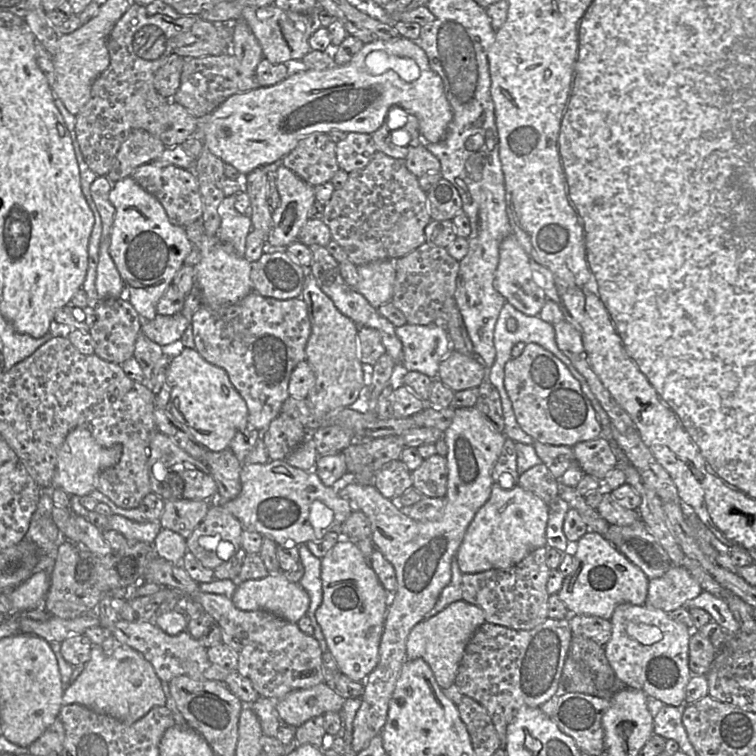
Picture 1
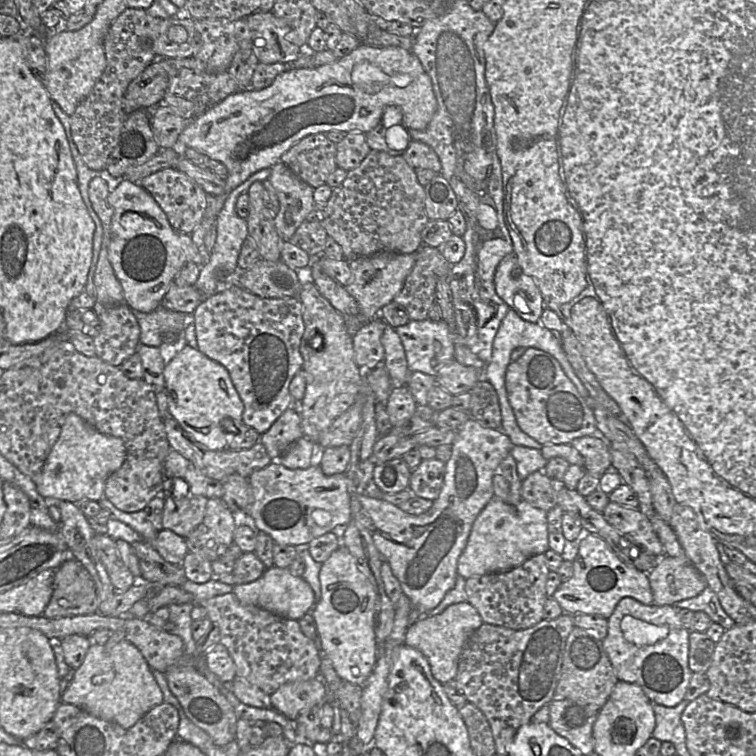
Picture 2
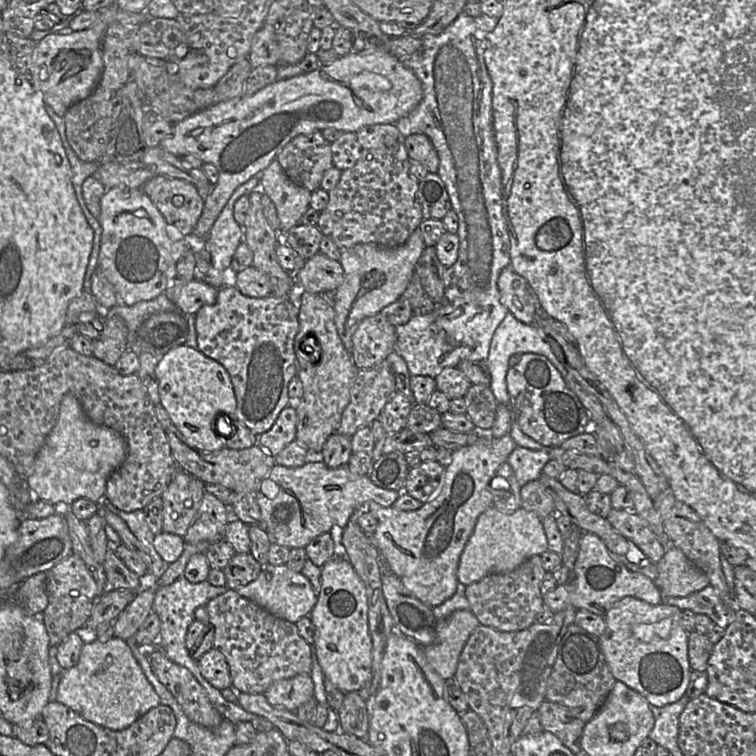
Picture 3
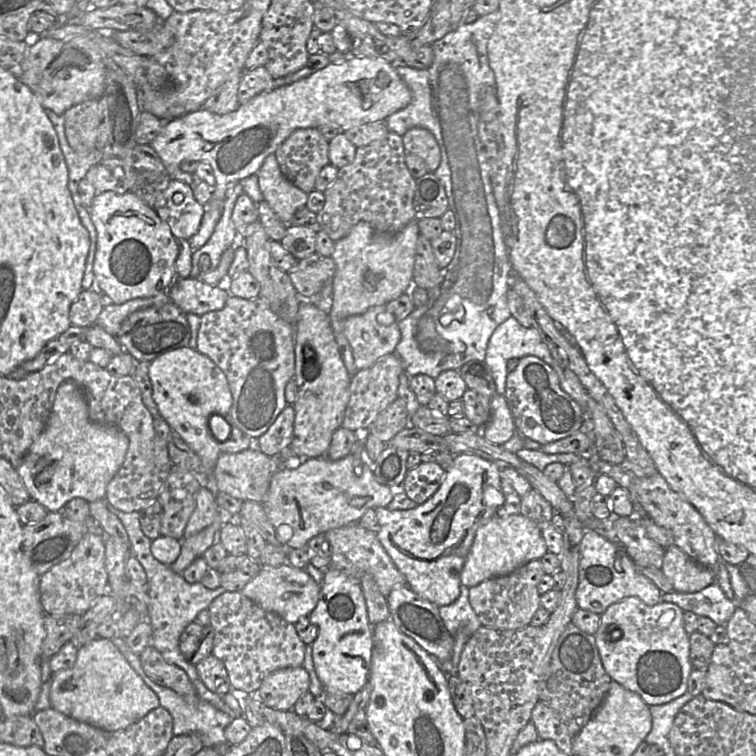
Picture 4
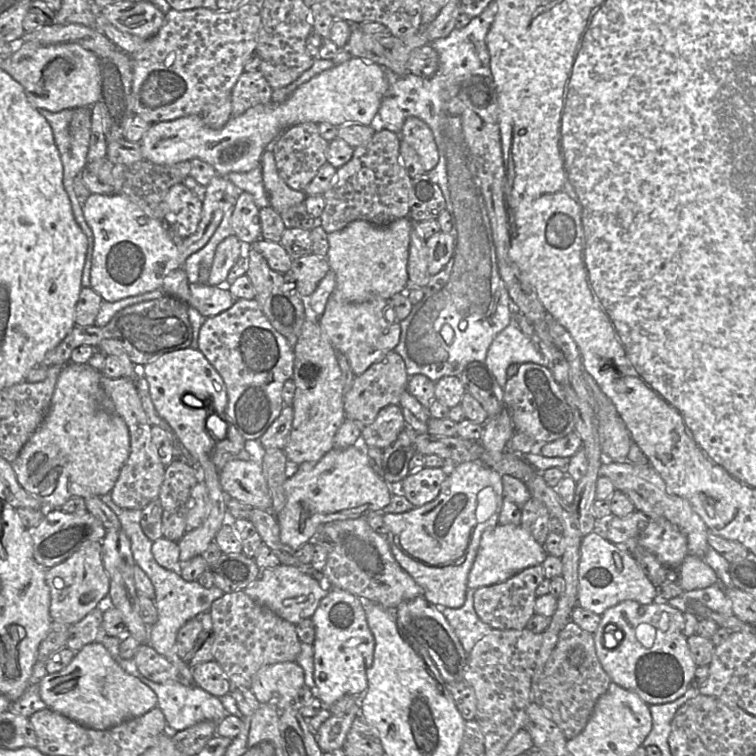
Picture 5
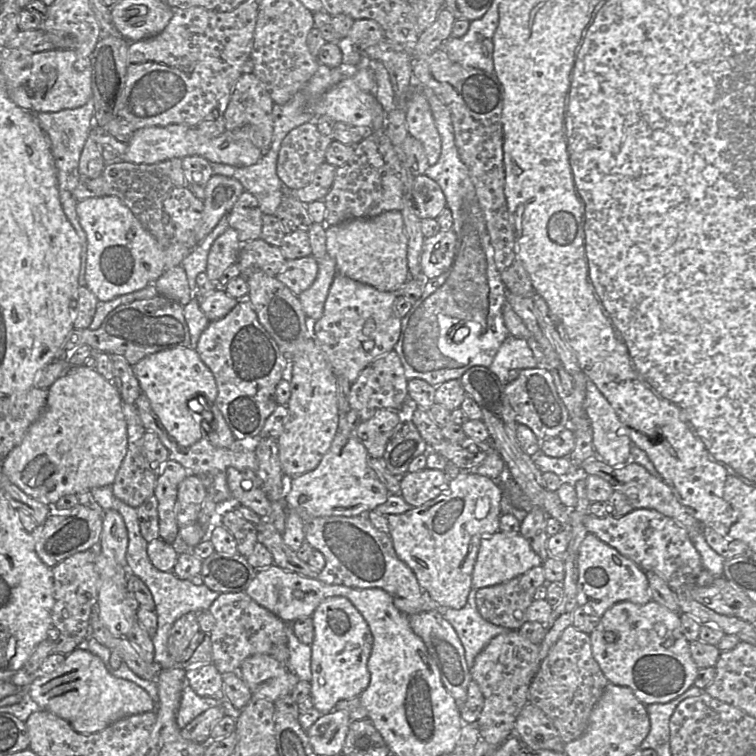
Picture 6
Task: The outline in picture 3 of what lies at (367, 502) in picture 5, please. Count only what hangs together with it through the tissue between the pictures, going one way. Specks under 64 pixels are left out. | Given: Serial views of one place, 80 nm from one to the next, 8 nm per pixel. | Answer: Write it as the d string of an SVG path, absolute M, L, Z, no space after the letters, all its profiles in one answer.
M323 461L305 463L301 467L275 464L255 493L261 512L262 527L271 544L305 548L315 537L328 533L333 526L345 528L352 514L374 501L390 507L400 492L375 485L369 476L354 475L347 465L329 468Z

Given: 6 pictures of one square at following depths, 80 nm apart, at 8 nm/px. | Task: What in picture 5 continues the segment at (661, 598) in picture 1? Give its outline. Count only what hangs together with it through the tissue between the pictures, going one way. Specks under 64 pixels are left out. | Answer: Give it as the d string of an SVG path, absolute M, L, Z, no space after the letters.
M687 555L674 573L684 591L703 589L718 583L715 571L701 558Z

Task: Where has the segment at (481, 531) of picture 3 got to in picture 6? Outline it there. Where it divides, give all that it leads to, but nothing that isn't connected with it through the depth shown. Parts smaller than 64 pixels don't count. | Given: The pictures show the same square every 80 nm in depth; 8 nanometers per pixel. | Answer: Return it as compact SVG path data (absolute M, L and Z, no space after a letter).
M497 531L481 539L477 559L472 574L472 588L484 587L507 582L533 567L542 565L542 559L533 551L529 542L520 534Z

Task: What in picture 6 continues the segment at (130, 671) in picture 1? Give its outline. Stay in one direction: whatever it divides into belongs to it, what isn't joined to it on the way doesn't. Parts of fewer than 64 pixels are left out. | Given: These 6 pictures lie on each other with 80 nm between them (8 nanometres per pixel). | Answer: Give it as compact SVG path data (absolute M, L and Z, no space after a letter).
M83 647L65 655L63 664L54 672L35 678L26 691L41 709L68 721L79 733L92 734L104 730L113 722L135 714L156 710L156 705L150 695L132 681L113 676L104 662Z

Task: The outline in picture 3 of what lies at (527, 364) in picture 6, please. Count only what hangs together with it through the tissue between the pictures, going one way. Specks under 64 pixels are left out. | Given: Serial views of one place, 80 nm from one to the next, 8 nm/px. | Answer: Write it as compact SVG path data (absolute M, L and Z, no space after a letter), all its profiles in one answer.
M508 312L494 332L490 344L488 358L486 360L486 366L491 377L490 389L499 404L509 406L509 394L506 384L506 375L509 369L509 358L514 354L524 353L544 355L561 373L562 377L565 377L568 374L568 371L565 369L565 367L556 359L551 346L543 337L540 329L535 324L525 324L517 320L511 312Z

